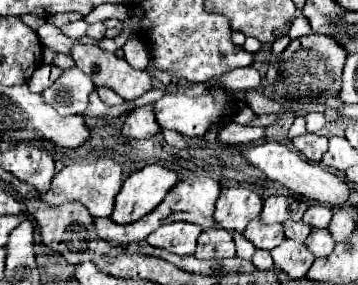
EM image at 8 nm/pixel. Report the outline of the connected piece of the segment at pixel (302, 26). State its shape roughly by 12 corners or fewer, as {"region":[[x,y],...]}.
{"region":[[308,19],[292,21],[288,37],[298,39],[310,35]]}

